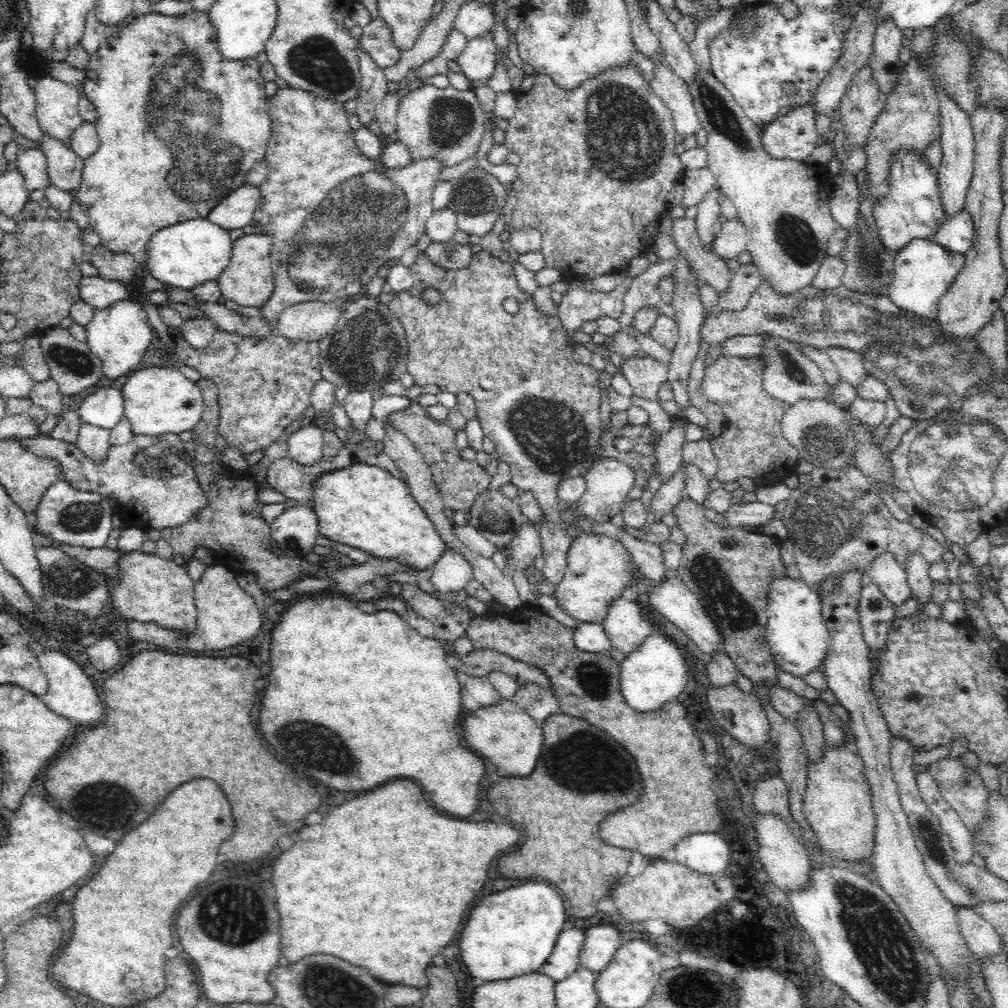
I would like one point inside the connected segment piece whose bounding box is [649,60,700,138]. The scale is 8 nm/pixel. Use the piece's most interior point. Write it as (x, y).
(667, 85)

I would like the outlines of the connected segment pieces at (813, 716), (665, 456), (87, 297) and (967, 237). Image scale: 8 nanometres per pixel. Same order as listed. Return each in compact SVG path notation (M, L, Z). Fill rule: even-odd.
M807 698L804 699L809 700L809 702L805 704L804 710L800 712L797 718L790 723L794 724L794 727L797 728L798 734L800 734L800 736L802 737L809 758L811 758L811 760L816 760L816 758L818 758L818 756L822 754L822 748L826 746L826 742L824 739L823 723L822 721L820 721L820 717L816 712L814 701Z
M673 417L673 427L669 432L662 434L660 443L655 448L655 459L658 460L658 469L663 484L672 480L672 476L680 470L682 465L682 444L685 441L686 422L685 418Z
M98 275L84 276L79 282L81 299L92 308L102 310L118 300L128 299L130 288L119 280L106 280Z
M959 210L956 214L945 214L940 218L934 241L950 252L965 256L974 240L974 231L971 214L966 210Z

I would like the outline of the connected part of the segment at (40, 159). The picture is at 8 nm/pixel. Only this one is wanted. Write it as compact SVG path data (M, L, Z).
M40 149L19 150L16 166L22 173L28 191L45 188L51 184L47 171L47 158Z

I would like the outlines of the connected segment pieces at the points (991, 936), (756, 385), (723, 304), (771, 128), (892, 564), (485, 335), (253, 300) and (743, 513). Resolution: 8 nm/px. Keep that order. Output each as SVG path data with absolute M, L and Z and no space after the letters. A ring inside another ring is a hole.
M959 909L957 923L972 955L979 958L995 957L1004 948L1004 942L995 928L972 909Z
M720 356L713 364L706 368L702 393L706 399L720 406L726 421L726 428L720 436L713 437L713 453L716 457L715 479L720 483L737 481L746 477L752 479L756 488L768 487L784 483L797 470L799 452L784 438L781 431L781 420L784 414L791 408L788 403L774 399L763 387L763 367L760 366L757 357L724 357Z
M754 264L740 265L731 272L728 278L728 288L724 292L718 292L716 305L710 309L704 309L704 318L708 315L721 313L722 311L740 311L750 302L750 297L755 289L764 282L762 275Z
M810 105L790 109L761 132L761 144L771 157L804 161L816 149L814 111Z
M892 554L879 555L868 568L868 579L894 606L902 604L911 594L906 571Z
M481 250L473 255L466 268L445 269L435 265L421 252L409 269L415 278L412 288L399 293L397 299L387 304L405 328L409 345L407 372L412 375L414 385L436 384L442 392L465 392L474 400L476 419L483 436L494 444L495 456L510 467L511 483L520 491L530 491L544 513L544 519L538 526L544 561L542 572L556 585L564 576L566 552L571 540L567 527L560 521L558 487L566 478L584 478L598 456L598 441L603 431L601 420L607 412L599 373L591 365L574 360L573 345L566 339L560 317L541 314L532 297L518 289L510 261L502 262ZM428 288L438 291L438 303L430 304L424 300L422 294ZM507 298L518 300L517 314L504 311L502 302Z
M254 233L244 234L234 240L228 266L216 280L221 290L221 296L234 300L240 306L254 307L260 307L270 298L274 288L271 243L271 236Z
M758 500L749 503L743 502L732 505L723 513L720 513L720 518L716 524L726 529L734 527L742 528L744 525L757 527L772 520L772 514L774 512L773 506Z

